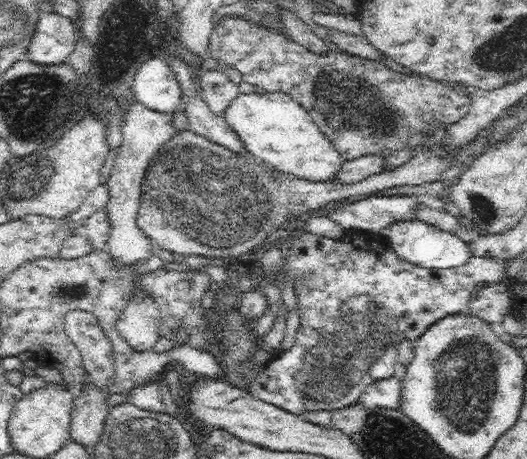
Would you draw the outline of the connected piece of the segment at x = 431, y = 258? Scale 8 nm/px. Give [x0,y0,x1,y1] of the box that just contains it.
[381,219,474,268]

